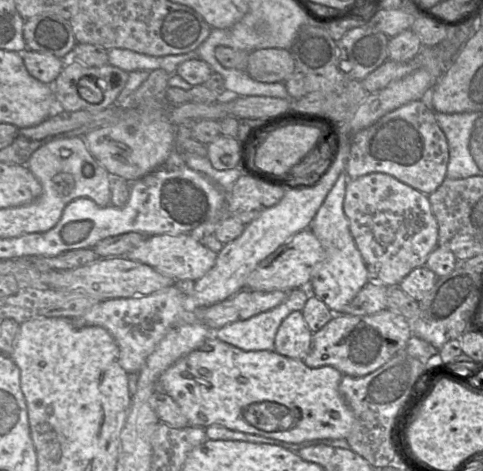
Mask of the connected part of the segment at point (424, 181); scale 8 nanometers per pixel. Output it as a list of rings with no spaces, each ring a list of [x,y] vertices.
[[[427,90],[421,100],[409,102],[385,114],[353,136],[346,165],[349,179],[374,172],[385,173],[425,195],[430,195],[442,184],[446,178],[449,148],[431,107],[432,90]]]

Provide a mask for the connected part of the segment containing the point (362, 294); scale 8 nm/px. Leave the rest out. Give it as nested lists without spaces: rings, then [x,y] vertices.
[[[368,281],[342,309],[342,313],[361,316],[387,309],[387,287],[381,283]]]

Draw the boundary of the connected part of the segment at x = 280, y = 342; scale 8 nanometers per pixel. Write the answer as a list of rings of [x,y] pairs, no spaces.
[[[302,311],[290,313],[281,323],[275,338],[275,351],[281,355],[303,360],[311,350],[313,332]]]

